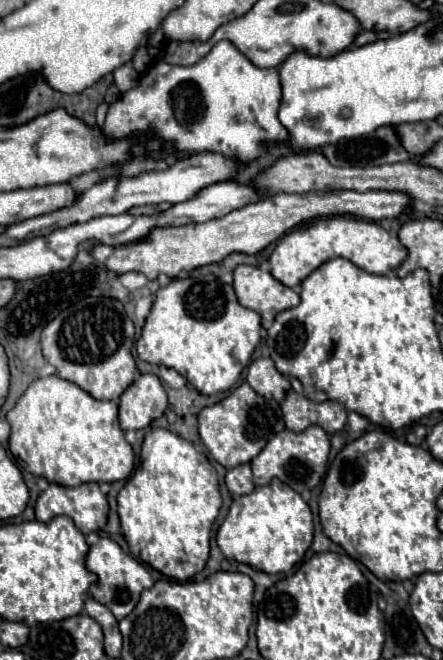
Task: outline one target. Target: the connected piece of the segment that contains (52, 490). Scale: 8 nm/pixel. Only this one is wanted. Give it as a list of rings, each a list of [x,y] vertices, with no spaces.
[[[51,483],[35,503],[35,517],[39,521],[67,515],[83,535],[103,529],[107,523],[107,511],[107,497],[101,493],[97,483],[83,483],[79,487]]]

